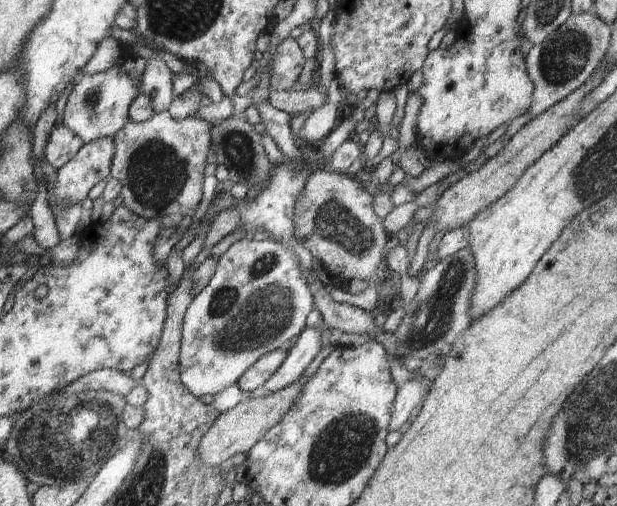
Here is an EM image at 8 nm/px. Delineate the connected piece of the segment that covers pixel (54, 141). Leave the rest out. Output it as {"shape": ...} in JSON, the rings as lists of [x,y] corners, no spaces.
{"shape":[[[61,123],[61,125],[55,125],[48,135],[45,159],[49,165],[58,170],[65,163],[71,161],[81,147],[83,147],[83,141]]]}

